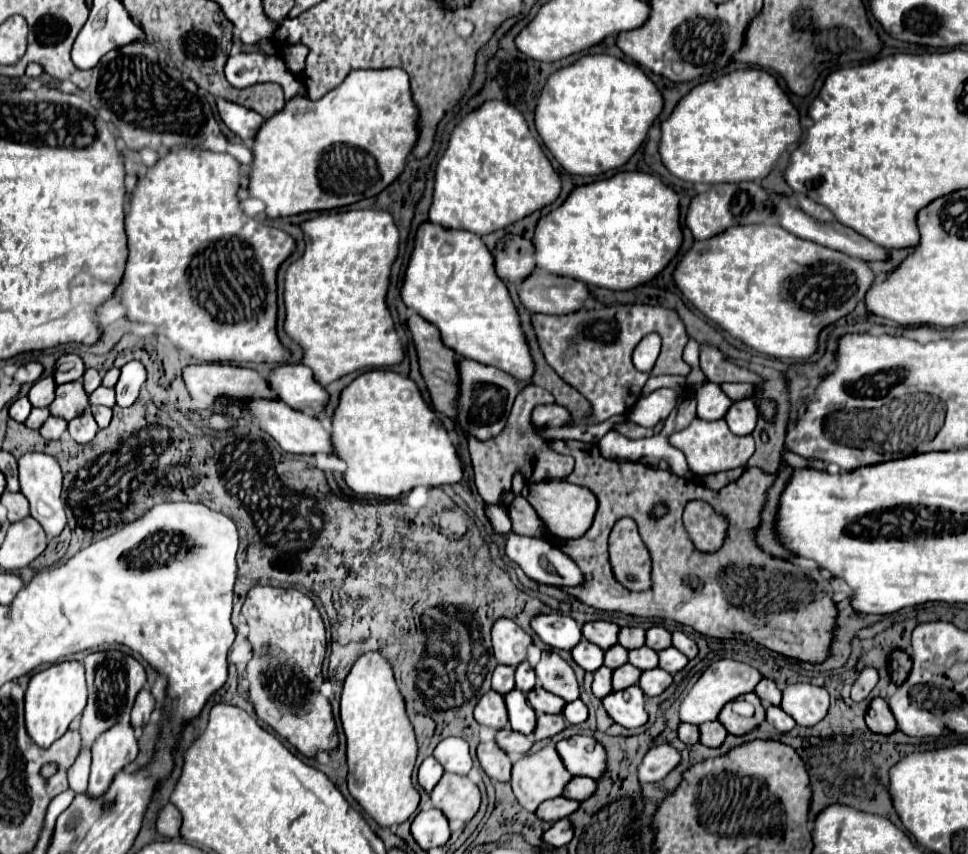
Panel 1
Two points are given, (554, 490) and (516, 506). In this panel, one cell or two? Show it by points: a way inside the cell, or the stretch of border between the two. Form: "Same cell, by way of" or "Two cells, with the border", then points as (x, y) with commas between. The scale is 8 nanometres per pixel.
Two cells, with the border (521, 497), (527, 499), (535, 508), (539, 519), (544, 523), (548, 532), (550, 532), (550, 537)

